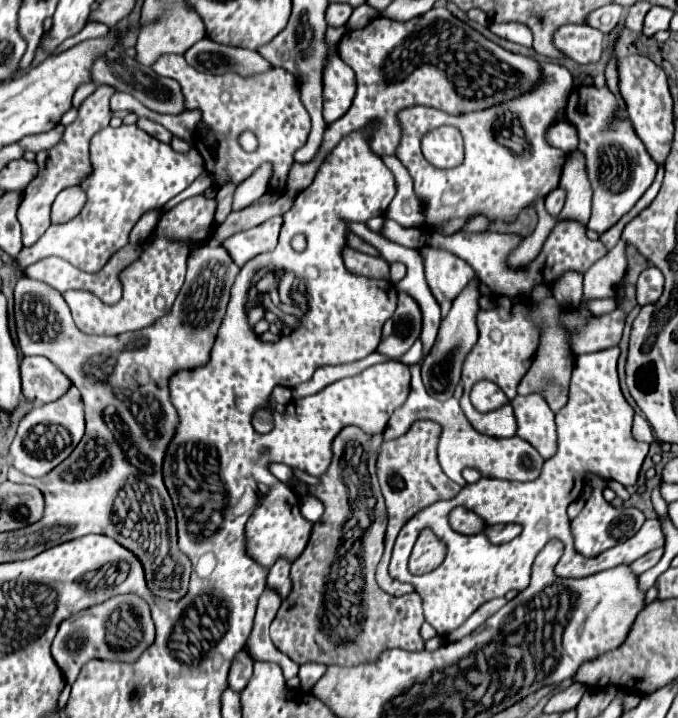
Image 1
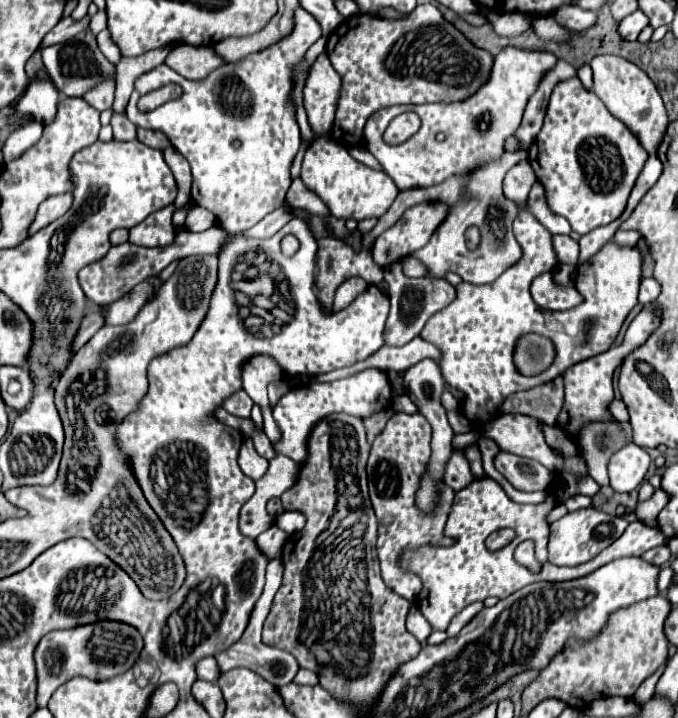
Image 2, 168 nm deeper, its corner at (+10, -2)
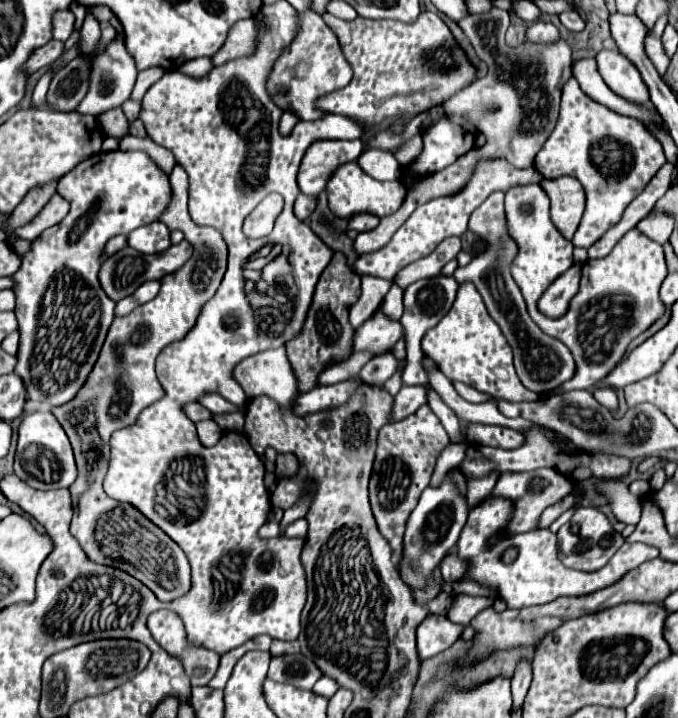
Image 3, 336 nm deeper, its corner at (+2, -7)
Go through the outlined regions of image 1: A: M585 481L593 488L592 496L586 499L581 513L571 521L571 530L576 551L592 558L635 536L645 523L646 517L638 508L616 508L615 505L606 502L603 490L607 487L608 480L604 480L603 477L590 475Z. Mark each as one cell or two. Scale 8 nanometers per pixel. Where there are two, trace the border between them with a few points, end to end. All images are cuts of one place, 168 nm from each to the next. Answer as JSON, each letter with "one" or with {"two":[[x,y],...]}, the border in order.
{"A":"one"}

